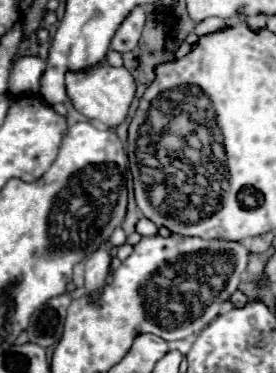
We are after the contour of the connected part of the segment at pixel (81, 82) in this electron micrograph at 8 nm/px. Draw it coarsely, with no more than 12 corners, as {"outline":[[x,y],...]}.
{"outline":[[126,68],[68,72],[68,96],[90,120],[126,120],[136,82]]}

